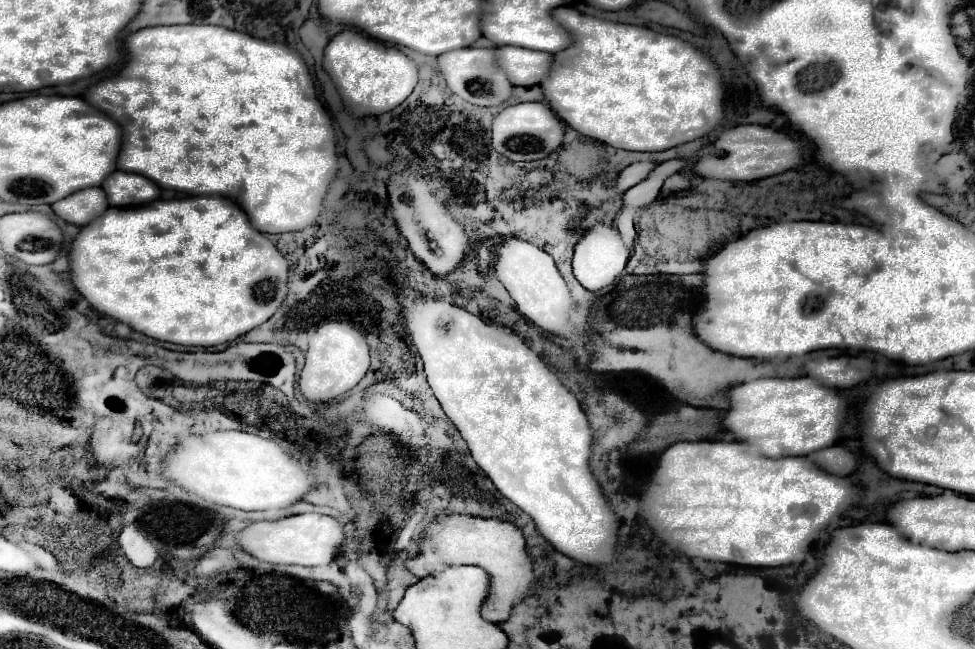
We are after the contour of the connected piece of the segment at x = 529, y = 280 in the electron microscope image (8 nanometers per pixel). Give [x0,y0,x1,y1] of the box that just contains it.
[496,238,576,336]

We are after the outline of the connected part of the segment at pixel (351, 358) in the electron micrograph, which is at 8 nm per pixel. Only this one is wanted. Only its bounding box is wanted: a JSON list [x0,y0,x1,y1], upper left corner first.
[298,322,370,404]

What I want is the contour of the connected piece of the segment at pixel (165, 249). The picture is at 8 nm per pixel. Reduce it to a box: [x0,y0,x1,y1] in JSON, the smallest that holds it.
[70,196,288,346]

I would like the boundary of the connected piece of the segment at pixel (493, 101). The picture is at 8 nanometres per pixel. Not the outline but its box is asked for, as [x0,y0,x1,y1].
[436,48,512,106]

